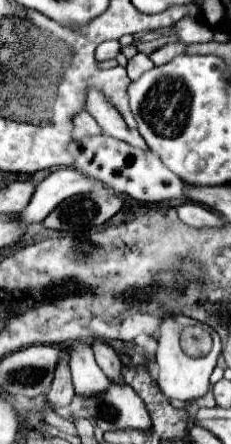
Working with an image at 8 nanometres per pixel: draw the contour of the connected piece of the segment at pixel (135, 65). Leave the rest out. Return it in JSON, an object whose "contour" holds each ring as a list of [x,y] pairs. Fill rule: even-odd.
{"contour":[[[137,53],[133,59],[129,59],[129,63],[127,63],[127,73],[129,73],[129,77],[135,81],[135,79],[139,79],[139,75],[143,75],[145,71],[149,71],[149,69],[153,69],[153,61],[149,59],[149,55],[145,55],[145,53]]]}

